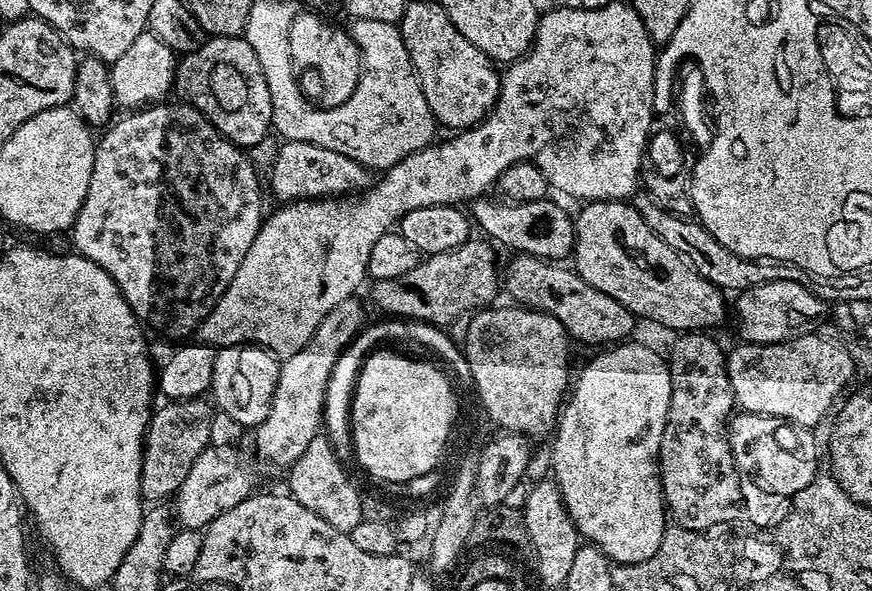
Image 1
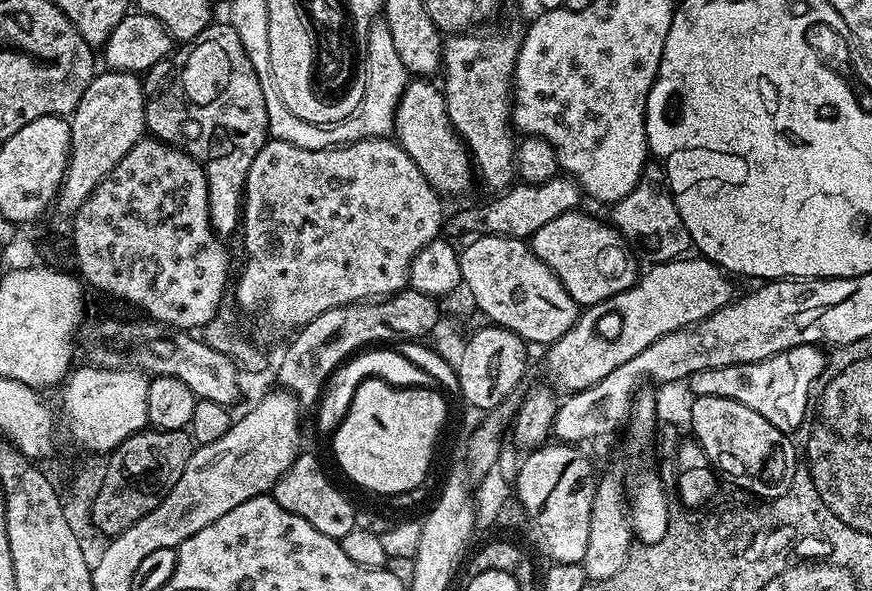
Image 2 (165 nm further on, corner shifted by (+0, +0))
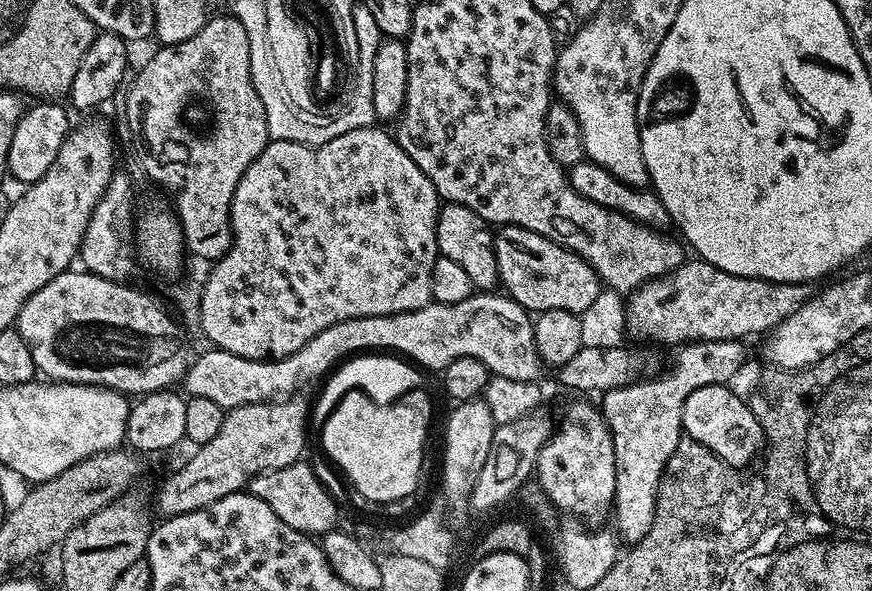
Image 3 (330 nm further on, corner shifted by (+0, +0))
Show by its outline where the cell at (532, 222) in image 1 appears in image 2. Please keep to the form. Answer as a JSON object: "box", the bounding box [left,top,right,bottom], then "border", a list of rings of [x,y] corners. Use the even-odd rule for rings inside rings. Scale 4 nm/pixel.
{"box":[394,78,474,197],"border":[[[428,78],[409,79],[398,102],[394,139],[410,158],[414,158],[414,166],[422,170],[433,190],[445,197],[460,196],[471,186],[472,180],[474,184],[474,165],[468,147],[452,129],[443,91],[432,83]]]}

